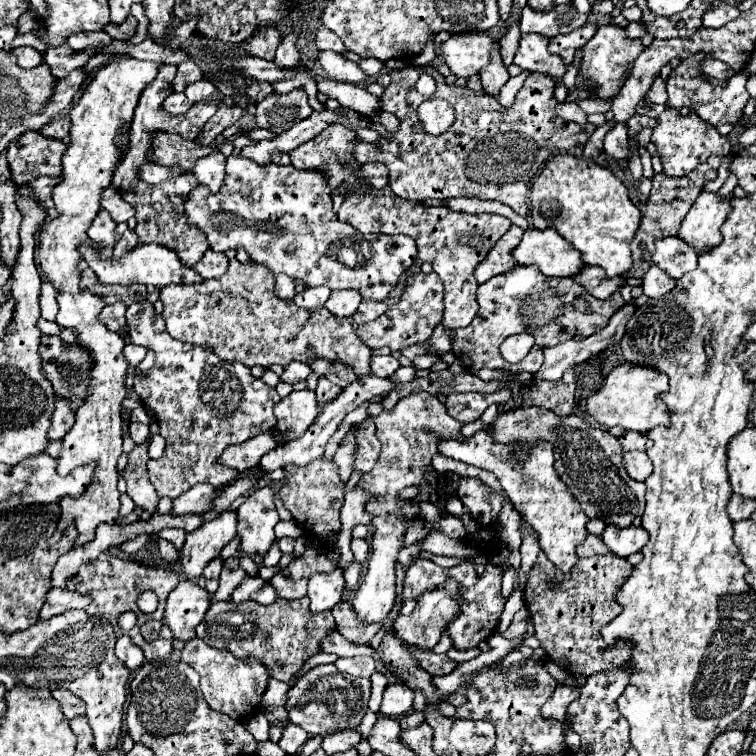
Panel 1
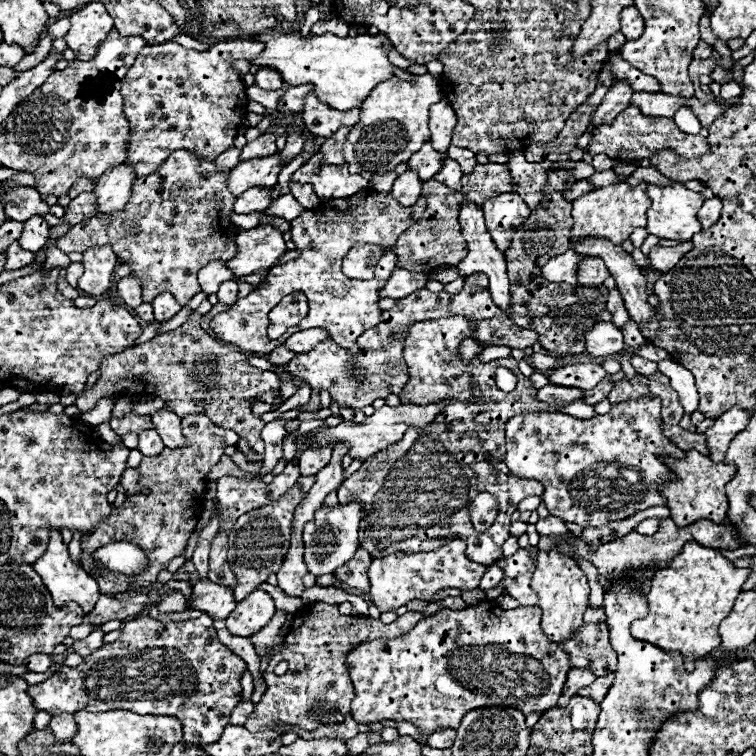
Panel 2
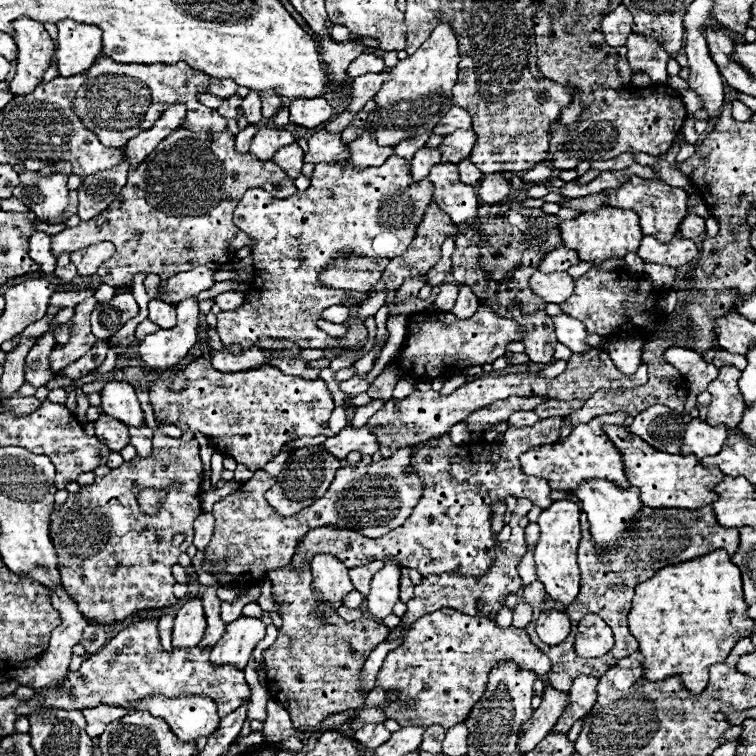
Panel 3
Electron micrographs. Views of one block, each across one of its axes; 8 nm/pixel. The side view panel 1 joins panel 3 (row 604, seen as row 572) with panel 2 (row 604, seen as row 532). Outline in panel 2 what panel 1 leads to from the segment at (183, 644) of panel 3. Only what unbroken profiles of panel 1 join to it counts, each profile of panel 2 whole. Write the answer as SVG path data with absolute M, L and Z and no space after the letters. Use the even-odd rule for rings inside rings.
M198 582L192 588L192 596L190 608L208 614L212 620L224 620L236 608L232 590L214 582Z

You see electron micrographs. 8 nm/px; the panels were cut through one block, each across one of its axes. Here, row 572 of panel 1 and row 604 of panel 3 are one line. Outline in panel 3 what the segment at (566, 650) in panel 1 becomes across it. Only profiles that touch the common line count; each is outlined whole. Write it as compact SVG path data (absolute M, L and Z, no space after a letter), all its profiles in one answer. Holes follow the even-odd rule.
M642 506L636 512L634 528L628 530L628 534L624 538L620 538L618 544L614 548L606 550L602 556L596 554L596 544L594 544L592 534L590 534L590 556L588 556L588 560L584 558L580 562L580 556L578 556L578 564L582 568L582 588L580 588L580 594L576 596L576 600L572 604L568 604L568 608L564 608L564 612L570 616L570 622L572 622L570 636L562 644L558 644L558 646L548 646L542 640L538 640L538 634L534 630L534 622L530 622L526 626L526 632L530 634L532 642L536 646L540 646L546 652L546 656L550 658L550 662L552 662L552 670L548 674L550 686L560 690L560 692L566 692L572 686L572 680L578 674L602 676L604 672L608 672L608 668L612 668L612 664L616 664L616 660L636 652L638 650L638 642L630 634L628 620L626 620L626 616L630 612L630 606L632 606L634 588L640 582L650 580L664 566L688 562L688 560L692 560L696 556L708 554L708 552L718 550L718 548L724 548L730 556L736 554L736 548L738 548L738 528L724 528L724 526L716 524L716 516L714 516L710 506L708 508L696 508L696 510ZM540 580L532 582L530 586L524 588L524 602L528 602L532 608L534 608L534 616L538 616L542 610L550 610L550 608L556 608L560 610L560 602L552 600L546 592L544 592L544 584L540 584ZM584 592L590 592L590 596L584 596ZM584 598L590 598L590 600L584 600ZM586 614L598 614L612 628L614 638L616 638L614 648L608 654L604 654L600 658L594 658L594 660L580 658L576 654L576 650L574 650L576 628L578 628L580 618L584 618Z

